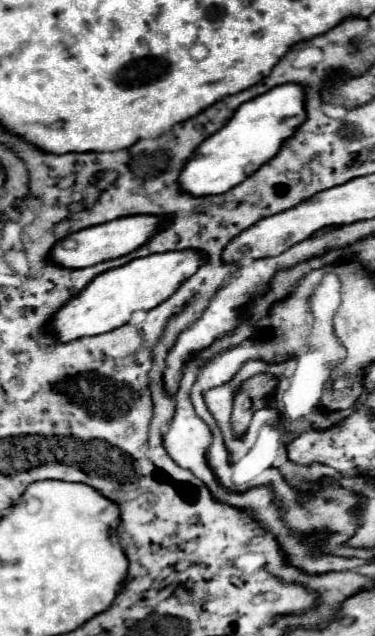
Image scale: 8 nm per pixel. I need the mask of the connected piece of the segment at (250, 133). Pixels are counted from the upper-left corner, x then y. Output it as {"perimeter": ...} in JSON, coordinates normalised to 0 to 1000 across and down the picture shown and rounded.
{"perimeter":[[[741,134],[704,149],[635,168],[624,184],[565,215],[555,215],[480,272],[480,294],[517,310],[603,303],[651,278],[677,275],[709,253],[741,244],[752,222],[784,212],[784,203],[816,190],[805,134]]]}

